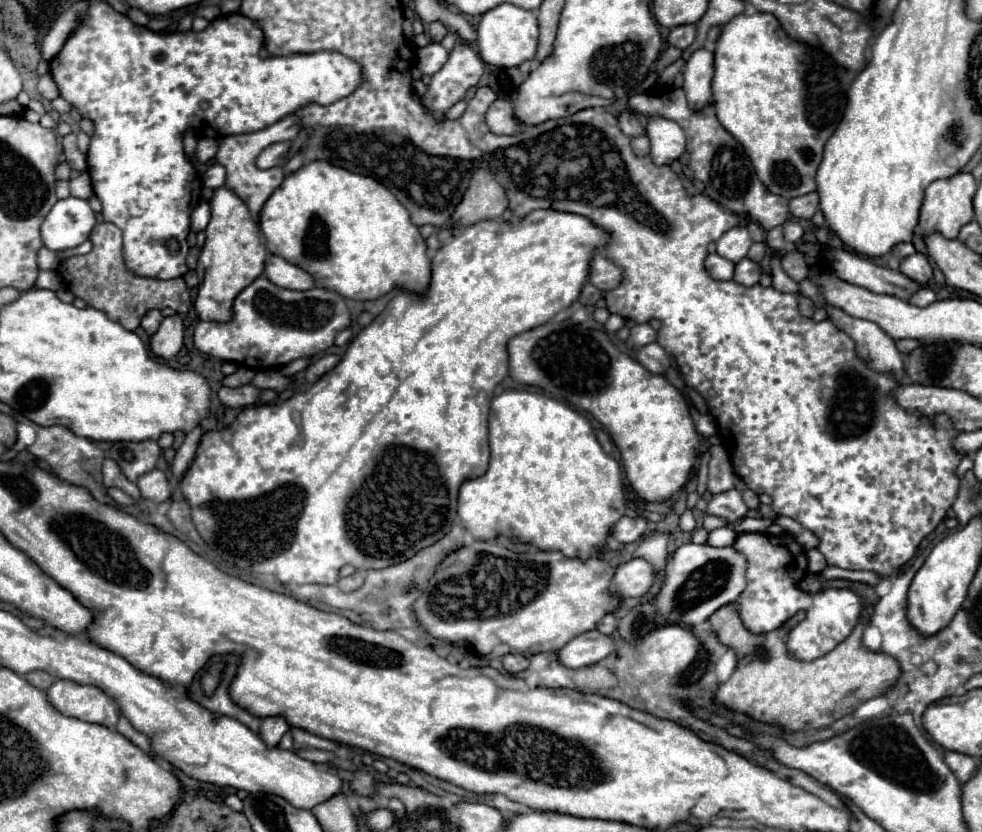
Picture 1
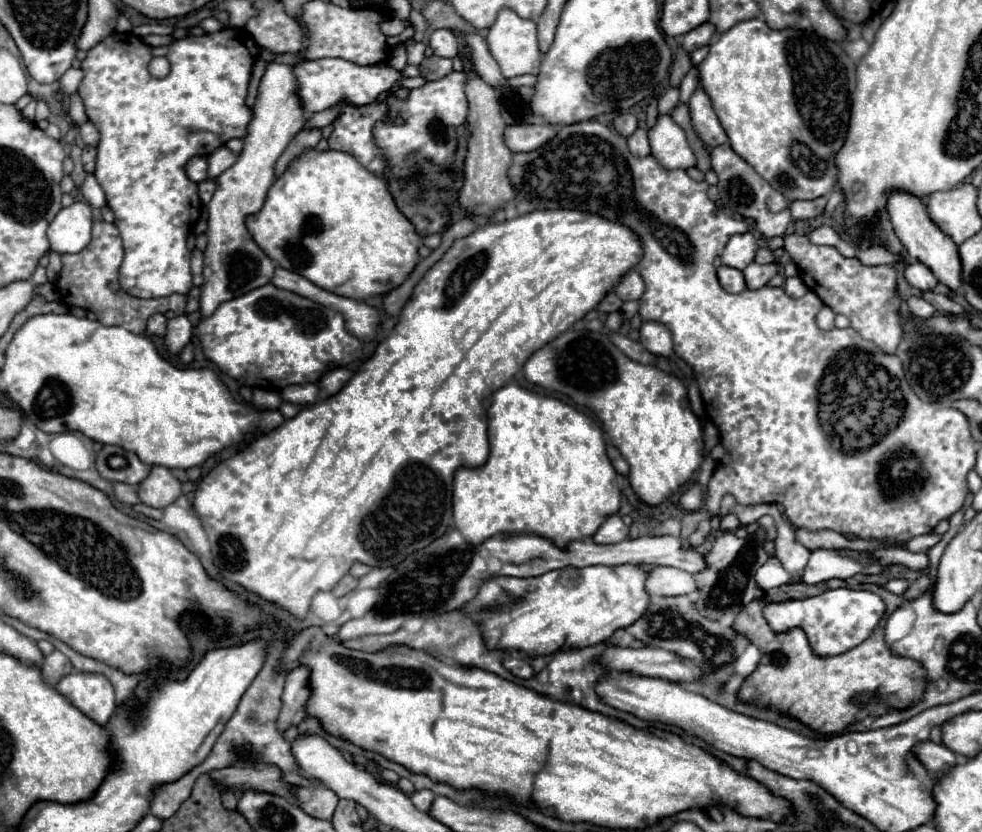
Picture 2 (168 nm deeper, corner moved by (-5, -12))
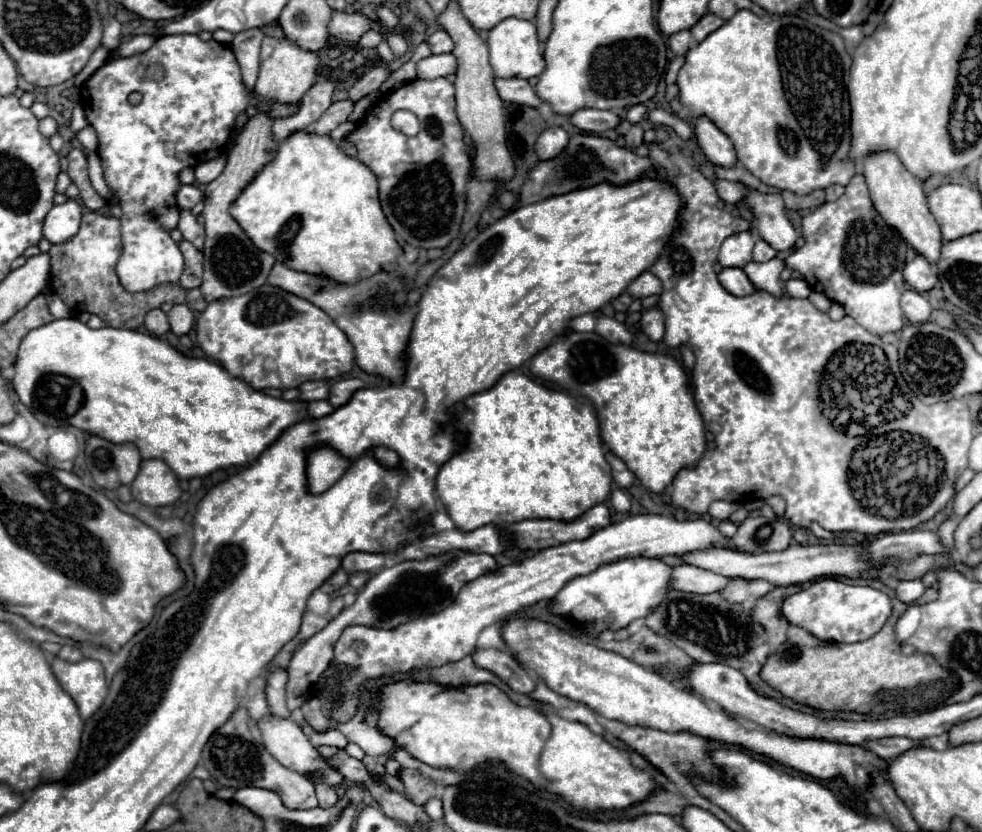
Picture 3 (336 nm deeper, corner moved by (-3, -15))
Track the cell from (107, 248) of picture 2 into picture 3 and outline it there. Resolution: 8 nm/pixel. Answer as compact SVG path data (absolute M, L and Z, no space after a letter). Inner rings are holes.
M97 212L83 214L81 230L75 238L71 238L65 244L53 246L51 252L51 288L53 292L71 308L77 304L83 304L83 310L89 314L97 314L101 320L105 320L113 328L127 328L137 330L143 326L143 318L149 310L161 308L161 304L183 304L187 294L187 282L181 280L181 284L161 284L149 292L131 294L127 292L115 274L115 264L121 256L121 232L119 232L119 220L101 216Z

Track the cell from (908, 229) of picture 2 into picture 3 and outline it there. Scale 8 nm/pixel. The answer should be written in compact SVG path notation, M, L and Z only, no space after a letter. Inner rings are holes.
M877 152L869 154L863 160L863 176L869 186L869 194L873 200L873 206L877 208L879 216L897 232L901 232L901 238L921 256L925 256L933 266L937 266L937 260L941 258L941 230L937 220L927 208L923 184L915 180L905 166L899 162L899 158L893 152Z

